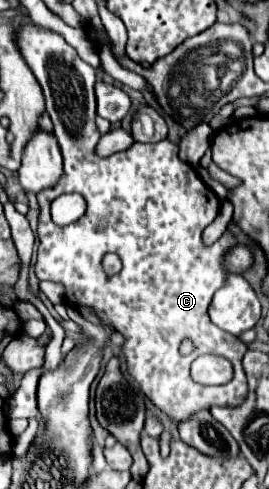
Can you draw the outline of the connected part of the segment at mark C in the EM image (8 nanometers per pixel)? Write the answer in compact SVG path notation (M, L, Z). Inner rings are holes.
M25 25L17 33L17 45L43 89L53 133L63 155L61 179L37 195L41 207L37 279L63 285L65 305L89 307L101 321L125 337L121 349L127 361L127 373L175 425L213 405L241 405L247 397L247 377L241 359L249 347L239 337L213 325L207 315L215 291L225 285L229 275L225 255L237 245L237 237L231 231L225 231L211 247L201 243L203 229L219 215L219 197L201 181L189 163L179 159L179 147L169 139L151 145L133 143L123 153L99 157L95 153L101 139L95 125L95 69L61 35L35 25ZM63 193L81 193L87 201L87 211L75 223L59 227L53 223L49 207ZM105 253L117 253L121 257L121 273L113 277L105 275L101 265ZM183 339L195 343L193 355L179 353ZM203 353L229 359L235 369L233 379L217 387L195 383L189 367Z

